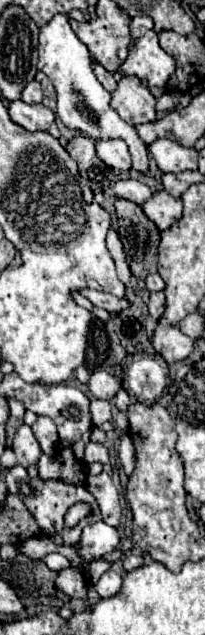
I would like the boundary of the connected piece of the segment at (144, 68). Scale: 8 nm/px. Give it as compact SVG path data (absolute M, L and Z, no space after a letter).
M148 16L132 18L132 48L120 74L138 76L148 82L150 92L160 98L166 90L168 78L174 74L176 62L158 44L158 34Z

